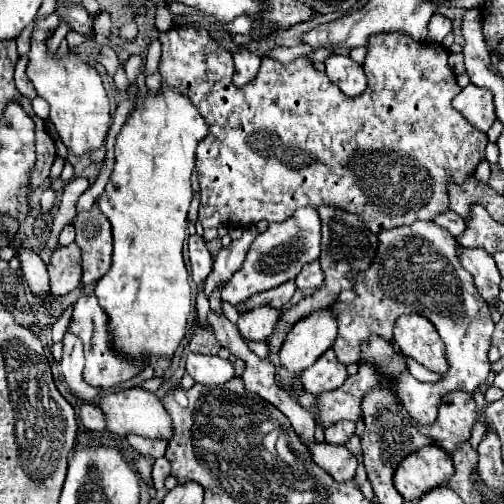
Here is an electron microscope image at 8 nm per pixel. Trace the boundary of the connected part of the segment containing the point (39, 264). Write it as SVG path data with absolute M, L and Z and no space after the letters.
M16 248L18 252L18 260L22 264L22 272L26 276L26 282L30 284L32 292L38 294L42 300L44 300L44 306L50 302L50 292L48 292L48 274L46 274L46 268L44 268L44 262L38 254L34 254L32 250L22 250L22 248Z

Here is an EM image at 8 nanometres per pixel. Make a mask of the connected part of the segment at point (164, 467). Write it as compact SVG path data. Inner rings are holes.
M158 458L154 462L154 468L152 468L152 482L154 482L156 490L164 488L164 480L168 476L170 476L170 462L166 458Z

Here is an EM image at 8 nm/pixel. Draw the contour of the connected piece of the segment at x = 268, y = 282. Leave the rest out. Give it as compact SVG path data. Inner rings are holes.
M312 206L298 208L290 218L284 222L274 222L268 226L266 232L258 234L252 242L252 248L248 250L248 256L244 264L240 266L240 272L228 280L228 284L222 288L222 298L230 304L238 306L242 300L248 300L250 296L276 288L278 284L284 284L298 276L304 264L318 260L320 256L320 216L318 210ZM276 252L276 258L270 254Z

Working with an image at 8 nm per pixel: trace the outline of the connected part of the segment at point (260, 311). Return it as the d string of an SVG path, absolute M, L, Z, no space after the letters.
M252 308L240 316L238 330L250 340L266 340L272 334L278 316L278 308Z

